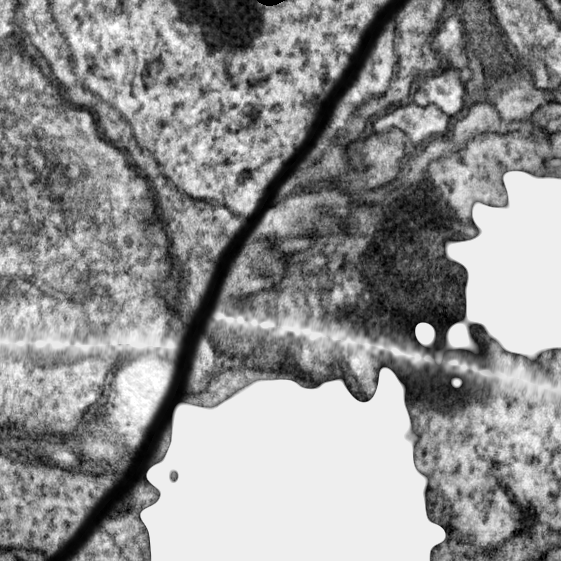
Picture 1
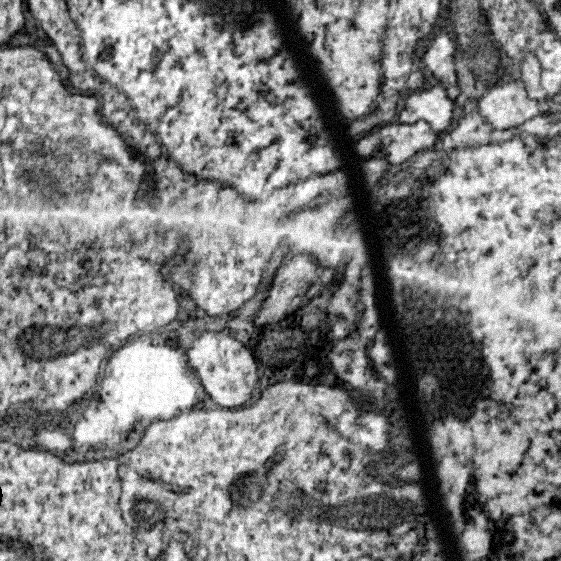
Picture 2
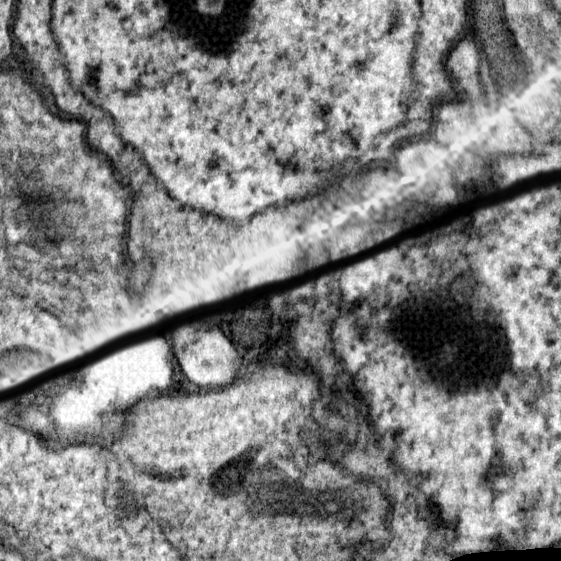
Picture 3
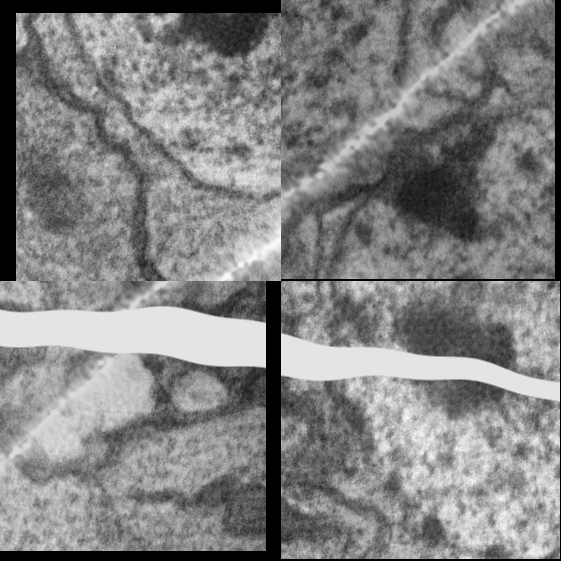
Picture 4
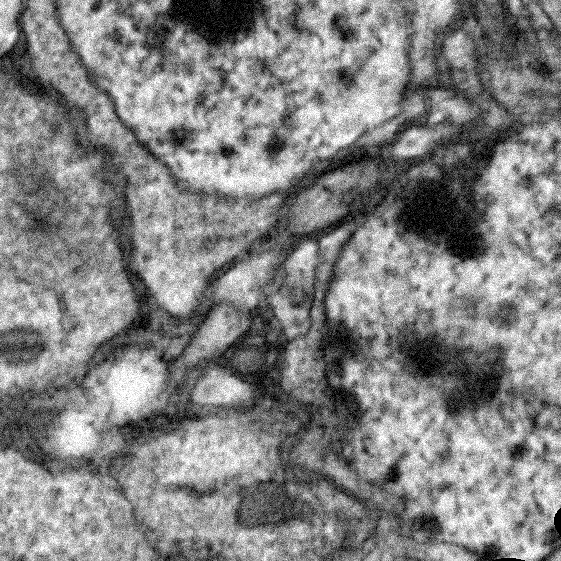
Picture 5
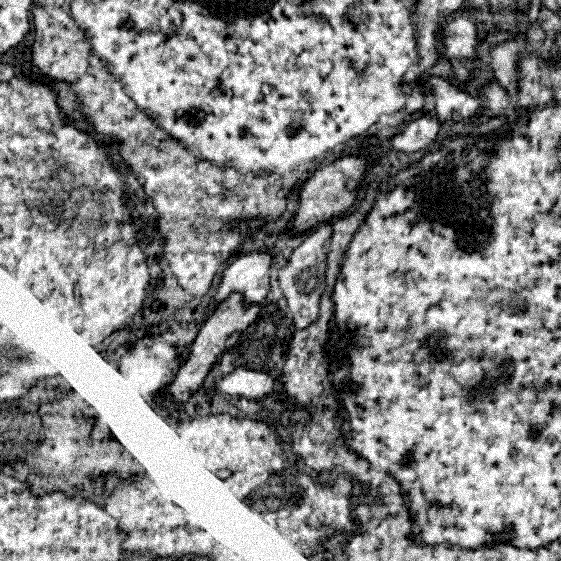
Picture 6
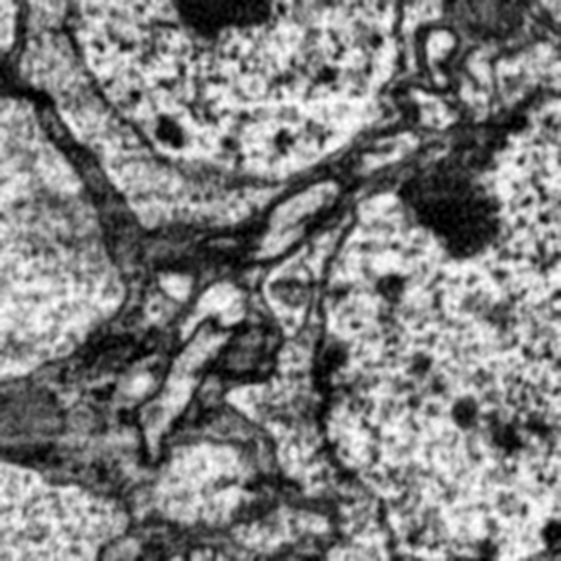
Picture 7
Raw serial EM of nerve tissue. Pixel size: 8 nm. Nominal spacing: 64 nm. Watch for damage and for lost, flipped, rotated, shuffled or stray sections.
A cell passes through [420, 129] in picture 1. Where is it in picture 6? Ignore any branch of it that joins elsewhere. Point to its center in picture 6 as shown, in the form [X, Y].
[418, 135]

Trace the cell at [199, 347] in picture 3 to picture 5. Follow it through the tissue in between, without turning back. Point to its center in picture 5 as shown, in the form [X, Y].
[215, 388]

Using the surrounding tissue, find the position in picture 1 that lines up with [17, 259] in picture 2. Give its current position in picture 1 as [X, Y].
[6, 267]

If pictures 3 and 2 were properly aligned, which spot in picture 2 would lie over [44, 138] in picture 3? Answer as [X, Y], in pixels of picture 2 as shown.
[53, 115]

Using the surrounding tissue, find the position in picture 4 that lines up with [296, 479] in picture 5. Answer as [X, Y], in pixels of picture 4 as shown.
[296, 494]

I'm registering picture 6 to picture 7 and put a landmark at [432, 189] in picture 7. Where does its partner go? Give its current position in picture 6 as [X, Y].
[440, 182]

